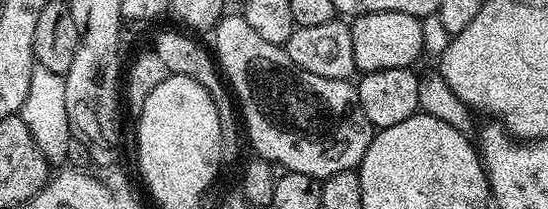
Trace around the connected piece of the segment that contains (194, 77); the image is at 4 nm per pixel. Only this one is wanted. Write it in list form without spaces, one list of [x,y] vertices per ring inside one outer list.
[[[184,30],[181,31],[159,32],[157,40],[151,43],[151,49],[163,60],[163,65],[167,65],[170,75],[191,77],[191,81],[199,81],[199,85],[203,85],[203,89],[207,89],[207,93],[211,93],[211,101],[215,101],[215,109],[219,113],[219,125],[221,126],[221,157],[224,166],[233,167],[241,159],[241,139],[243,143],[243,131],[239,126],[239,111],[235,106],[234,96],[231,94],[230,88],[227,86],[226,80],[223,78],[214,56],[211,54],[210,48],[208,51],[208,49],[197,40],[200,38],[194,37]]]

